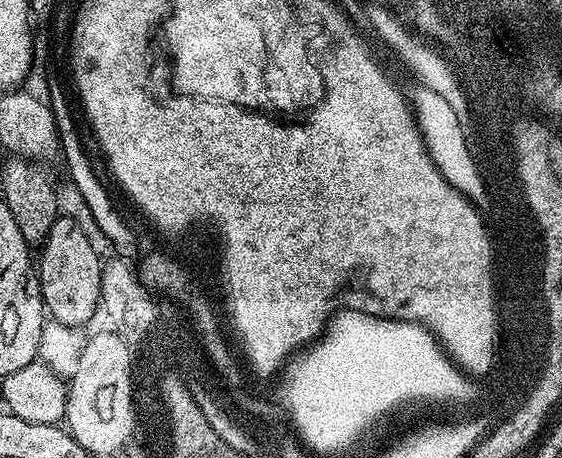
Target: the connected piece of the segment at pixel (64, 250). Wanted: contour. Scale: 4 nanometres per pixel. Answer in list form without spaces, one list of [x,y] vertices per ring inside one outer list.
[[[59,217],[48,229],[48,237],[41,244],[42,260],[36,263],[38,286],[42,289],[42,302],[49,318],[56,323],[72,328],[81,328],[99,310],[102,284],[103,260],[98,260],[98,251],[90,235],[74,219]]]

